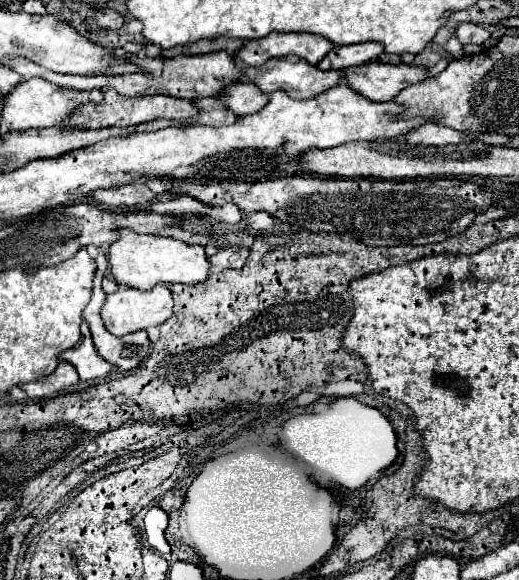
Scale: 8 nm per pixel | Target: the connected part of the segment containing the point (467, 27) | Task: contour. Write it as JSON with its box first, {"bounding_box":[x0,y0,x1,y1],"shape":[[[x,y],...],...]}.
{"bounding_box":[455,23,489,45],"shape":[[[461,23],[455,31],[455,37],[465,45],[465,43],[475,43],[481,45],[485,39],[489,39],[489,31],[481,25],[475,23]]]}

